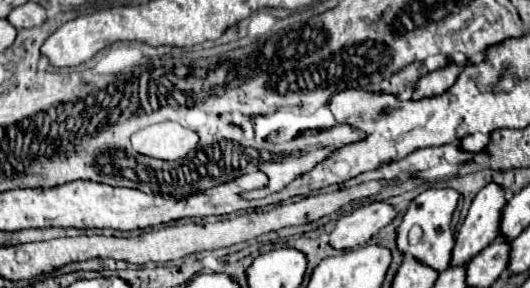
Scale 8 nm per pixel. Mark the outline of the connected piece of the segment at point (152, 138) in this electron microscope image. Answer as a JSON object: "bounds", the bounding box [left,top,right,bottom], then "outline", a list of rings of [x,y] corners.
{"bounds":[131,122,199,162],"outline":[[[159,122],[135,132],[131,144],[139,154],[169,162],[180,161],[199,146],[199,134],[177,122]]]}

